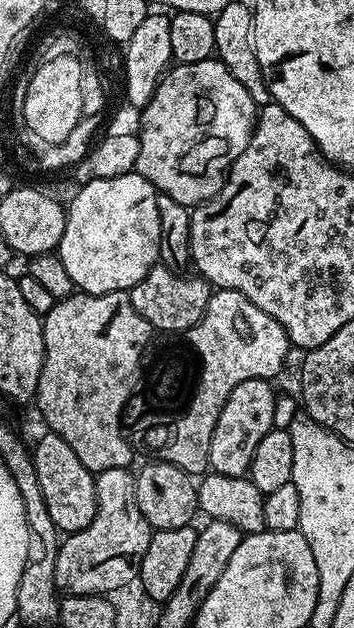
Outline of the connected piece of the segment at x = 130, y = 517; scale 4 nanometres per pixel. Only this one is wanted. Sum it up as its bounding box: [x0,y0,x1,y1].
[55,467,152,595]

